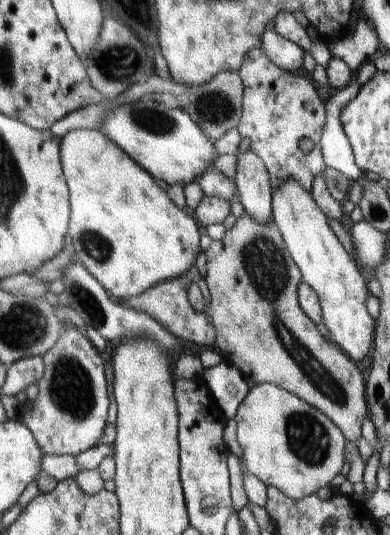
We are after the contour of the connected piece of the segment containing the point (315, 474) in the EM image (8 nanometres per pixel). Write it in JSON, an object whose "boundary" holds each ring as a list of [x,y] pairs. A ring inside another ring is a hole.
{"boundary":[[[258,384],[249,389],[249,394],[237,410],[237,442],[243,449],[244,465],[267,487],[275,487],[293,500],[315,495],[319,488],[337,482],[345,459],[347,439],[335,423],[317,408],[309,406],[298,396],[289,394],[275,384]]]}

